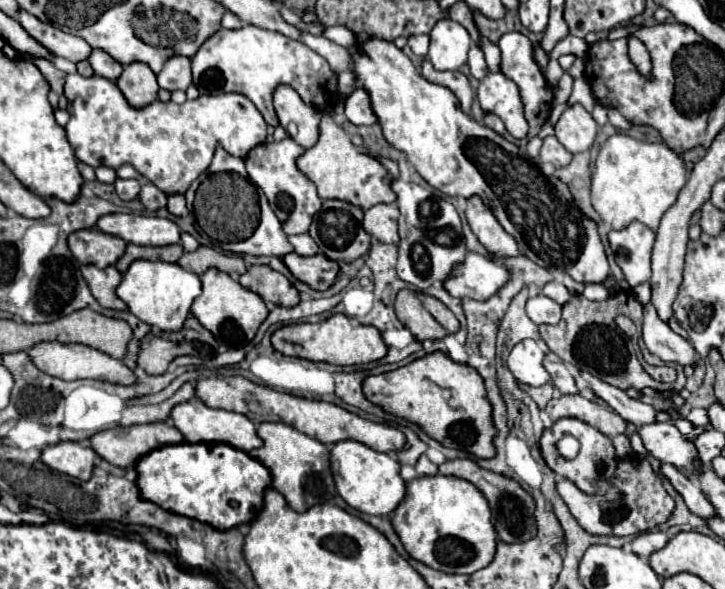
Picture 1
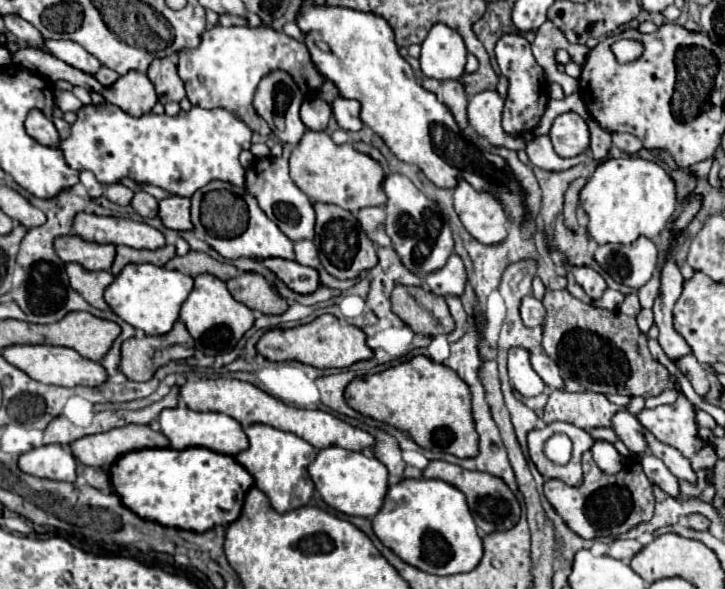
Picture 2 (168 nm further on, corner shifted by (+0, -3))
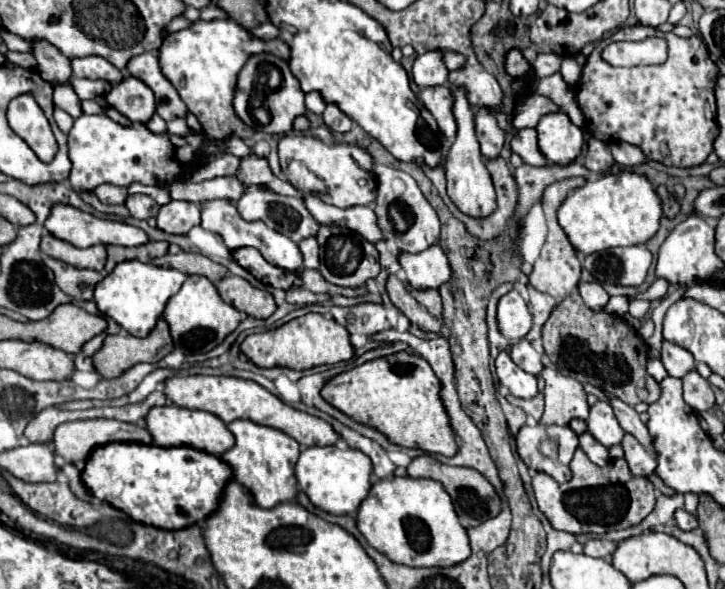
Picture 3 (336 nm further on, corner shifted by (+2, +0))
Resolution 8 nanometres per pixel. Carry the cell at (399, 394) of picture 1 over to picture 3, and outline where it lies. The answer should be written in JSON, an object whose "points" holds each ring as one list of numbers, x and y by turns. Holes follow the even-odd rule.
{"points":[[401,351,335,375,321,389,321,397,353,421,381,431,395,445,453,457,457,453,457,445,439,389,439,379,429,363,419,355]]}

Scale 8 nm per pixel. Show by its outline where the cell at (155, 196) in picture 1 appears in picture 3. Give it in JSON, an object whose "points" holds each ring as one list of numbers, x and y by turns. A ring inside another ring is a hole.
{"points":[[129,195,125,201,125,207,135,219,149,219,149,217,155,217,159,211,159,205,149,195]]}

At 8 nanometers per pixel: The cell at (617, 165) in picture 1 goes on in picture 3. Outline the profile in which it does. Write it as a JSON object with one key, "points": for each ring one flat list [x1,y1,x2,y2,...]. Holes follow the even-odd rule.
{"points":[[629,169,587,181,583,187,571,191,557,211,557,221,569,243,575,251,585,255,611,247,633,247,647,243,657,233,661,217,661,199,657,197,653,185,643,175]]}

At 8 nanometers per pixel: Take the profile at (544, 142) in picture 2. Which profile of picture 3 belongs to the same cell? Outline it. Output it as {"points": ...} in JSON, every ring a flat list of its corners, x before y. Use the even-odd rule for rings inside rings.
{"points":[[519,129,513,139,511,139,511,149,513,153,517,153,523,163,527,165,547,165,549,161,543,157,543,153,539,153,537,149,537,131,535,129]]}

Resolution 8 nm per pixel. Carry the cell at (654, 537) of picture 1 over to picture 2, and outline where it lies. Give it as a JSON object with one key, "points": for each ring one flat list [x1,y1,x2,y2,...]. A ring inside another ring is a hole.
{"points":[[613,540,609,556,623,560,623,562,629,562,639,550,643,550,643,544,637,540]]}

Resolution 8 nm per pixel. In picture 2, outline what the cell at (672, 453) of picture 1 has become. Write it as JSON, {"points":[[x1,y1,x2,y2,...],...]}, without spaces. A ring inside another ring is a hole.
{"points":[[617,412,613,416,613,430,625,442,625,446,635,454,647,454,649,446,645,442,641,422,629,412]]}

